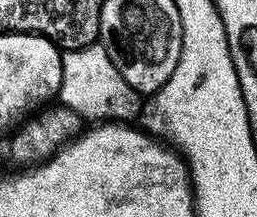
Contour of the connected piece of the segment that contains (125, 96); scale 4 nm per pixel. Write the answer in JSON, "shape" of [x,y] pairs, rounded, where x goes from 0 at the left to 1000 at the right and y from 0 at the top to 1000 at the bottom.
{"shape":[[[366,198],[315,230],[245,235],[237,263],[241,355],[222,447],[241,488],[284,502],[311,544],[354,548],[339,558],[362,567],[510,567],[553,525],[553,442],[455,332],[397,203]]]}

